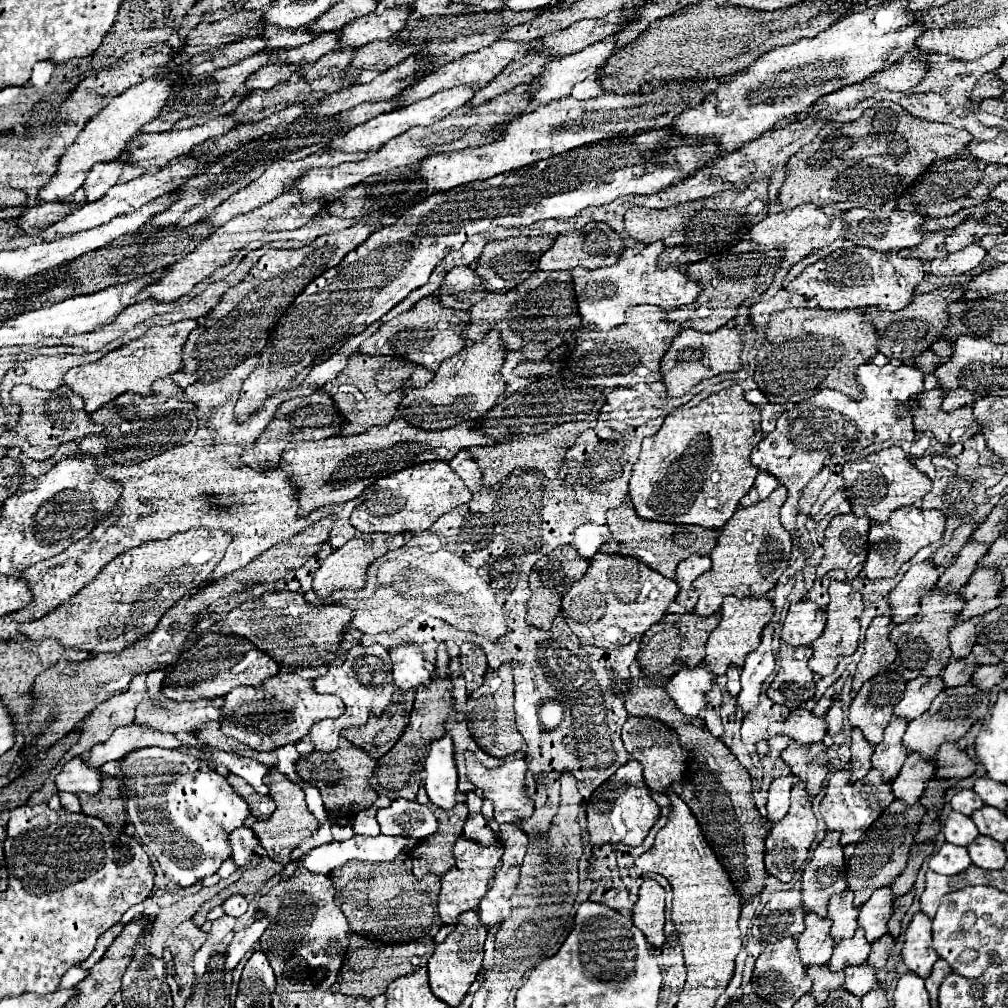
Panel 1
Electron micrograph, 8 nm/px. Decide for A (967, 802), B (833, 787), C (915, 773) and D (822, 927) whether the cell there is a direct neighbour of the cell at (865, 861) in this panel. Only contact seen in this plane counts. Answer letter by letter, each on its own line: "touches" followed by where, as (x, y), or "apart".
A: apart
B: touches (868, 826)
C: touches (904, 802)
D: apart

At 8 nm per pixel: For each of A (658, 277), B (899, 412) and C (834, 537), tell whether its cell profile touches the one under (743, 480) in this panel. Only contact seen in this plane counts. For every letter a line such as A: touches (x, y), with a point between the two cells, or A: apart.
A: apart
B: touches (751, 451)
C: apart

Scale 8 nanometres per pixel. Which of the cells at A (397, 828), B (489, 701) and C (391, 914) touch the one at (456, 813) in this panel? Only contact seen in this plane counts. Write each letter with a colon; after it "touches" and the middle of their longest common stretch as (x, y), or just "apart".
A: touches (436, 827)
B: apart
C: touches (423, 875)

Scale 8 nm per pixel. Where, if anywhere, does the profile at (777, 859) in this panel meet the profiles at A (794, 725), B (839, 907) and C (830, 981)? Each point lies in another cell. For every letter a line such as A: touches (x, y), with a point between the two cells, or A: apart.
A: apart
B: apart
C: apart

